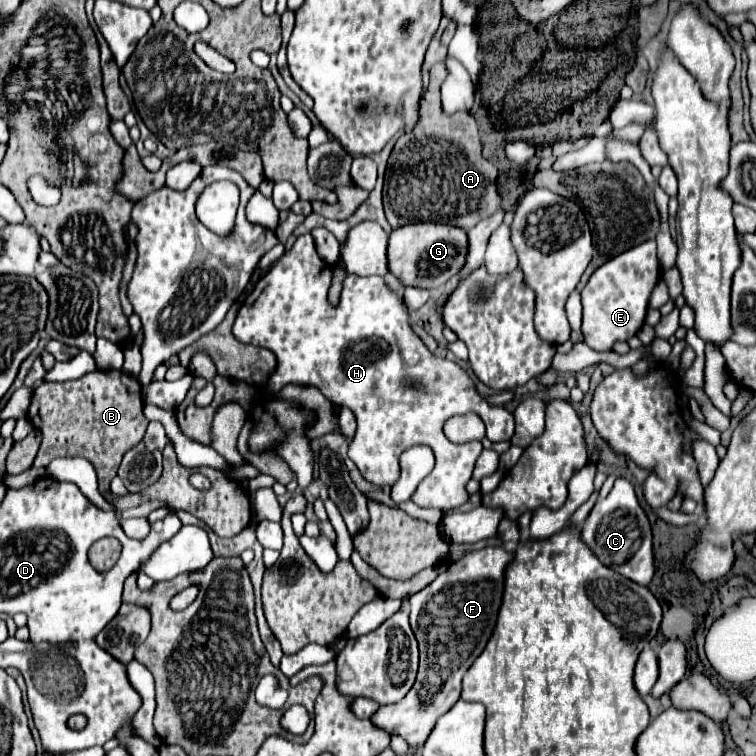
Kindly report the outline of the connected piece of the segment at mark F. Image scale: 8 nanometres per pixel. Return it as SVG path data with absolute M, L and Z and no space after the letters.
M487 546L469 552L447 572L439 574L431 586L411 598L411 628L419 642L421 662L415 686L407 696L389 706L381 706L371 722L389 734L403 736L409 746L423 744L439 716L443 716L461 696L461 678L485 650L503 598L505 568L513 554L501 546Z

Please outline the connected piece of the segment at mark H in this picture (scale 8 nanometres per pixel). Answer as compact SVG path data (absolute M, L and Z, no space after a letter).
M303 234L297 238L291 252L281 256L273 264L269 274L257 282L255 290L247 296L245 304L241 306L233 326L235 338L245 344L267 348L277 356L277 370L269 378L265 392L279 392L287 384L315 386L333 404L343 404L349 410L353 410L357 418L357 432L353 442L349 444L349 458L357 464L363 478L377 486L389 486L399 478L399 456L405 448L417 444L431 446L437 456L437 466L423 480L423 484L419 484L411 500L421 508L433 506L439 510L457 508L465 504L469 500L465 486L471 480L479 448L475 448L475 442L469 442L465 446L451 444L443 434L445 420L455 414L475 412L479 416L485 416L485 424L489 424L489 440L503 442L511 440L513 436L513 414L507 412L503 406L489 404L477 392L473 380L457 362L433 356L427 350L427 346L419 342L419 336L409 326L407 304L393 294L393 290L383 282L381 276L361 278L347 274L337 306L333 306L327 300L331 280L333 266L317 254L313 236Z

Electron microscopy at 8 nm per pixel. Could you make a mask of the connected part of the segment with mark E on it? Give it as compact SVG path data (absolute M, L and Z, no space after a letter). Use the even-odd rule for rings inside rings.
M647 240L611 258L601 268L597 268L581 292L581 300L583 300L581 330L585 334L585 344L589 344L593 350L603 352L603 350L611 350L611 346L619 340L633 338L645 324L649 294L659 278L661 278L661 268L653 240Z

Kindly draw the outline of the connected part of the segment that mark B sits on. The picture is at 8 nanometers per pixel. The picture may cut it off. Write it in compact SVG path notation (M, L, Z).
M97 369L84 375L80 386L73 380L45 382L33 392L27 416L31 424L41 432L41 448L33 464L35 468L47 468L49 462L59 456L81 456L95 466L99 476L99 490L103 498L117 510L127 510L145 502L143 494L113 496L109 490L109 482L117 476L123 454L141 442L141 436L149 424L149 420L143 416L141 384L136 377L114 377L107 370Z

